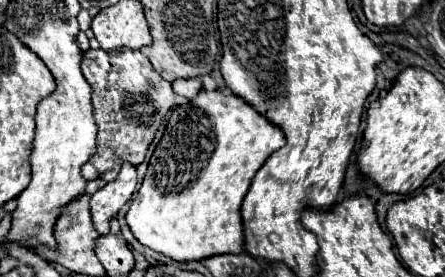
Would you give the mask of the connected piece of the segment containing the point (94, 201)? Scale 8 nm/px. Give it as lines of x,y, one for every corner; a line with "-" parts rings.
125,162
117,178
91,196
91,218
99,234
109,232
111,218
117,216
117,212
131,200
135,190
137,190
135,166

